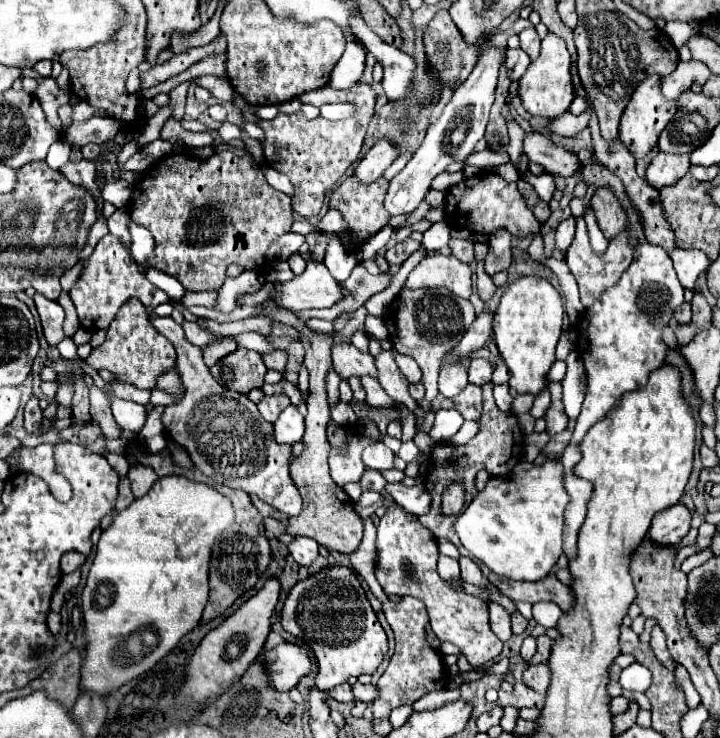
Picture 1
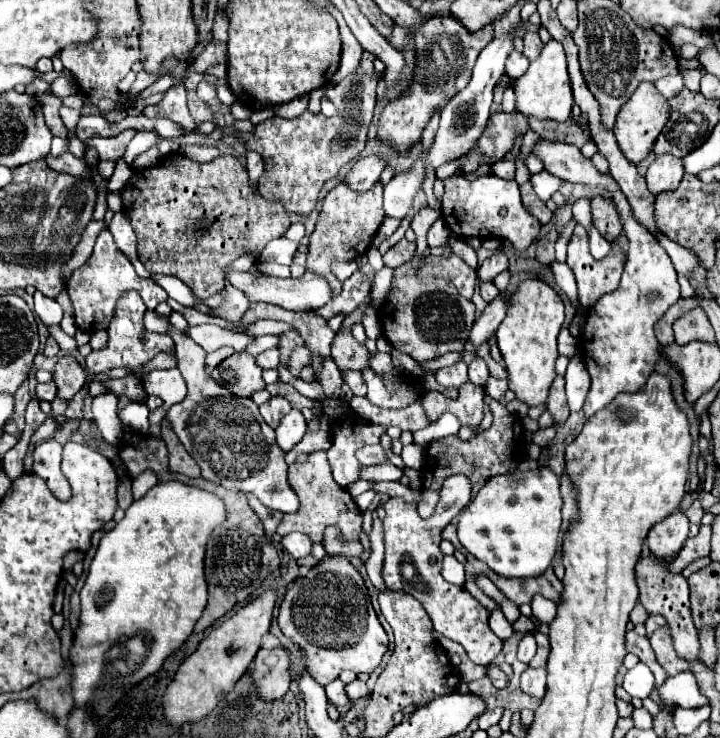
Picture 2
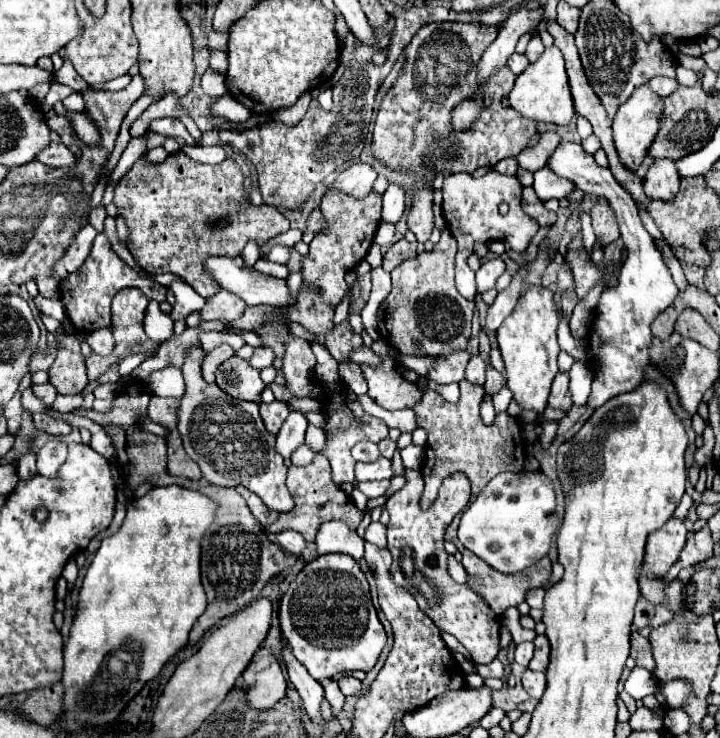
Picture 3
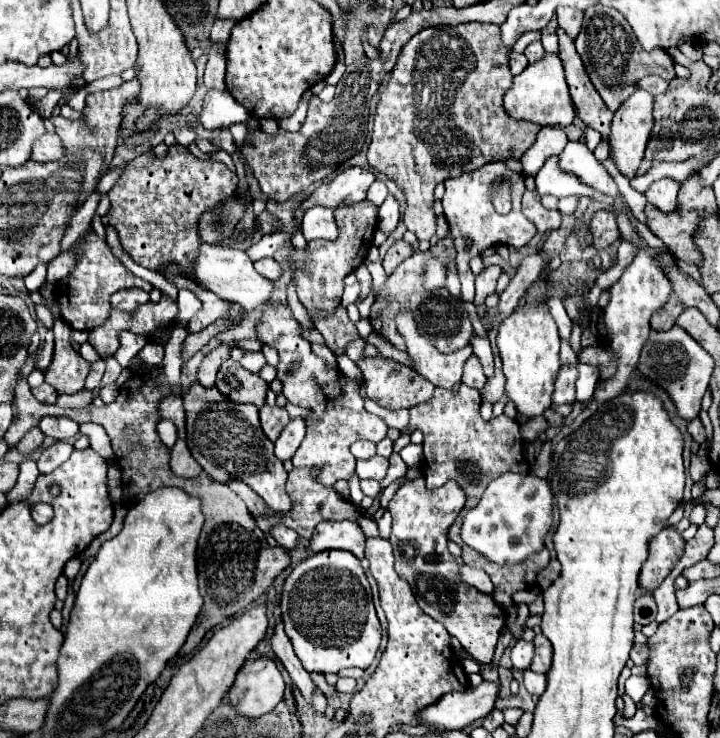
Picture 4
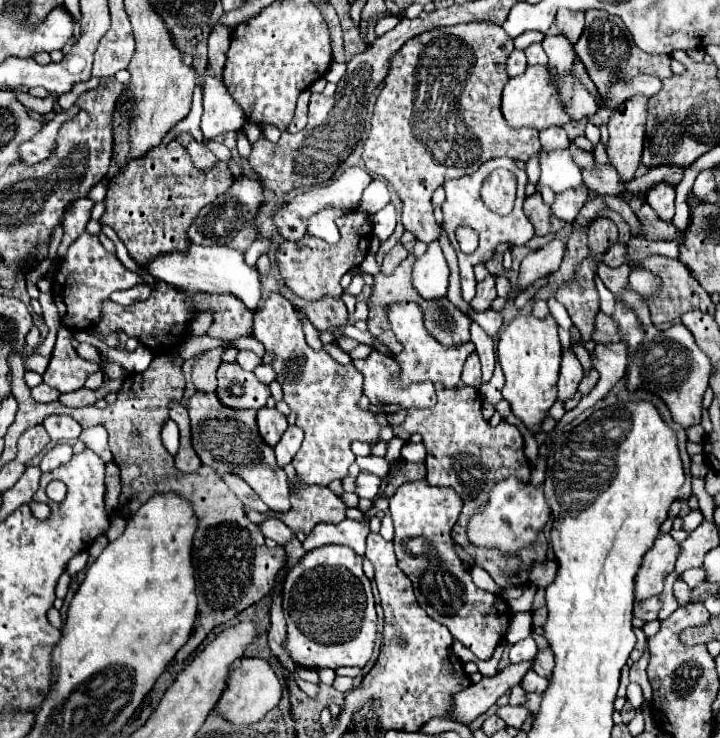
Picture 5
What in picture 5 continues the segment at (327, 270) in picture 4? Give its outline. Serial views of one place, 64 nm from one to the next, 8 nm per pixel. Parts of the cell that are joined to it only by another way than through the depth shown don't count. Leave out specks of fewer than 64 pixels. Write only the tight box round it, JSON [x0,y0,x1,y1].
[276,210,372,300]

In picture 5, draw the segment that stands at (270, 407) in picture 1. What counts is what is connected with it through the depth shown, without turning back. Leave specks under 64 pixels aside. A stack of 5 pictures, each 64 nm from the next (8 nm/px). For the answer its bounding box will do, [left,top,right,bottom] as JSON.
[256,408,288,448]

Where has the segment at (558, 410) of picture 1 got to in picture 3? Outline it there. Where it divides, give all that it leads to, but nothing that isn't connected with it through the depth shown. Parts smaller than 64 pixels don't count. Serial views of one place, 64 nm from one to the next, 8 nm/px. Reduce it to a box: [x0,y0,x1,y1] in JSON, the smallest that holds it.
[548,372,572,412]

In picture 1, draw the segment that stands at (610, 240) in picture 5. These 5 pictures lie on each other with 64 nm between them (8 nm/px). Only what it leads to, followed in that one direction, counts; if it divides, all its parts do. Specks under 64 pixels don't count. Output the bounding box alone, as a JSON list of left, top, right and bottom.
[592,186,628,240]

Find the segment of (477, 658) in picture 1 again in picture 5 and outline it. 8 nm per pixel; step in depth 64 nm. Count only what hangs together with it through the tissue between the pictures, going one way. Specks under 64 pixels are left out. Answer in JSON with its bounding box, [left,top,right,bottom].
[388,480,510,660]

